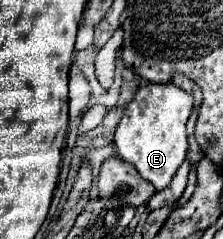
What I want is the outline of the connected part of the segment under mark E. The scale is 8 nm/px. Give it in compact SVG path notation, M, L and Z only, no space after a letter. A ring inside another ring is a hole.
M144 81L136 91L134 99L128 103L124 117L116 127L114 145L118 149L118 155L124 161L132 163L136 171L156 187L156 191L162 191L170 185L174 173L186 159L188 151L186 123L192 113L192 107L194 107L192 95L186 93L184 89L172 83Z

